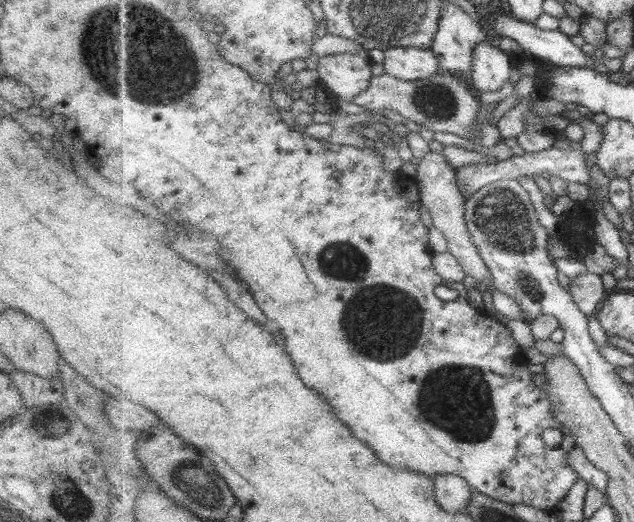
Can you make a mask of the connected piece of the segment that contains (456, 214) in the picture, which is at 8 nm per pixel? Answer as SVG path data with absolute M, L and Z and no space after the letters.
M429 150L419 162L417 173L422 204L429 211L433 225L445 236L448 243L446 251L453 253L467 275L474 277L478 283L493 285L493 275L473 242L465 218L467 203L459 188L456 169L450 165L444 152L438 154Z

